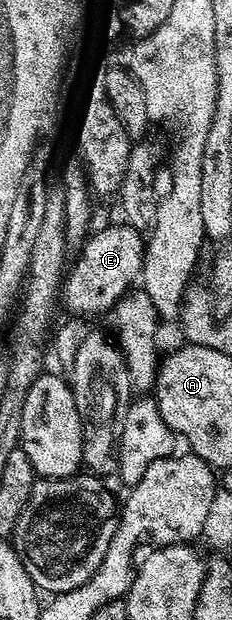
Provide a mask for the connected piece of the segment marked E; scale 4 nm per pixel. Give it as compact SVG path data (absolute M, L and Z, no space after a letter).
M118 222L106 226L95 232L83 243L85 244L80 256L69 267L62 284L62 300L67 308L82 316L94 316L106 310L111 311L124 295L133 287L131 286L141 277L144 264L144 247L146 245L143 233L125 222Z

